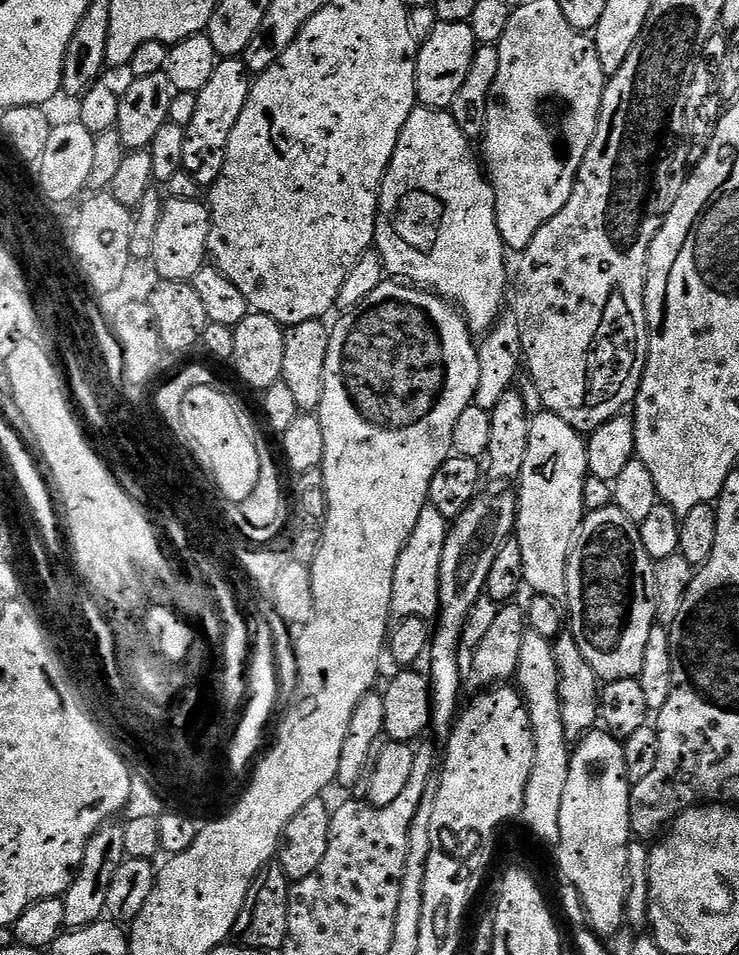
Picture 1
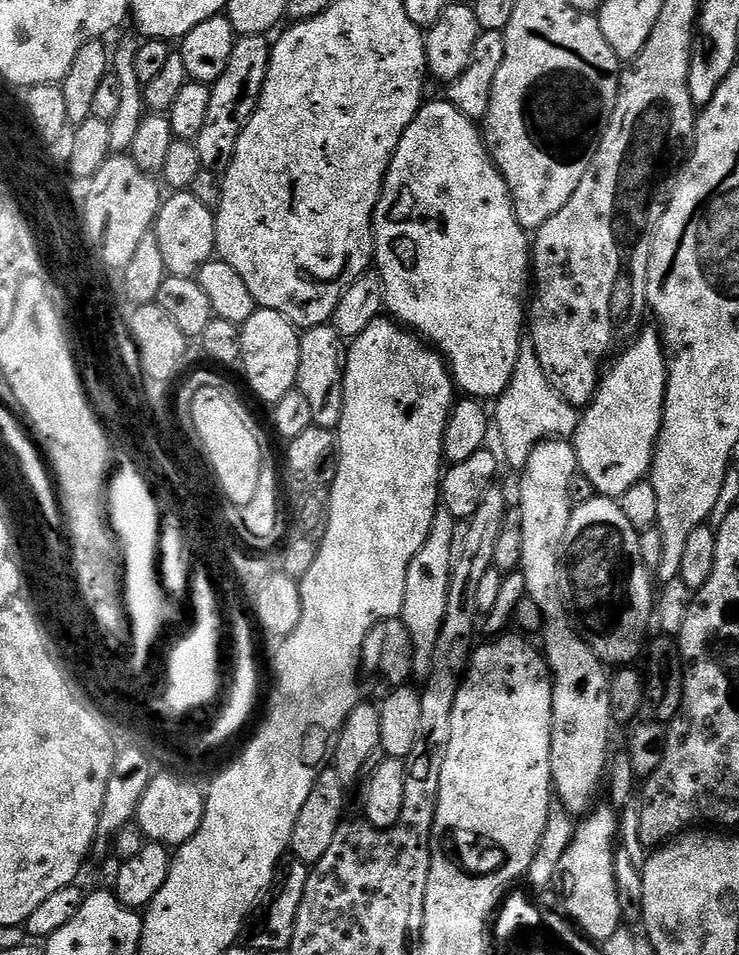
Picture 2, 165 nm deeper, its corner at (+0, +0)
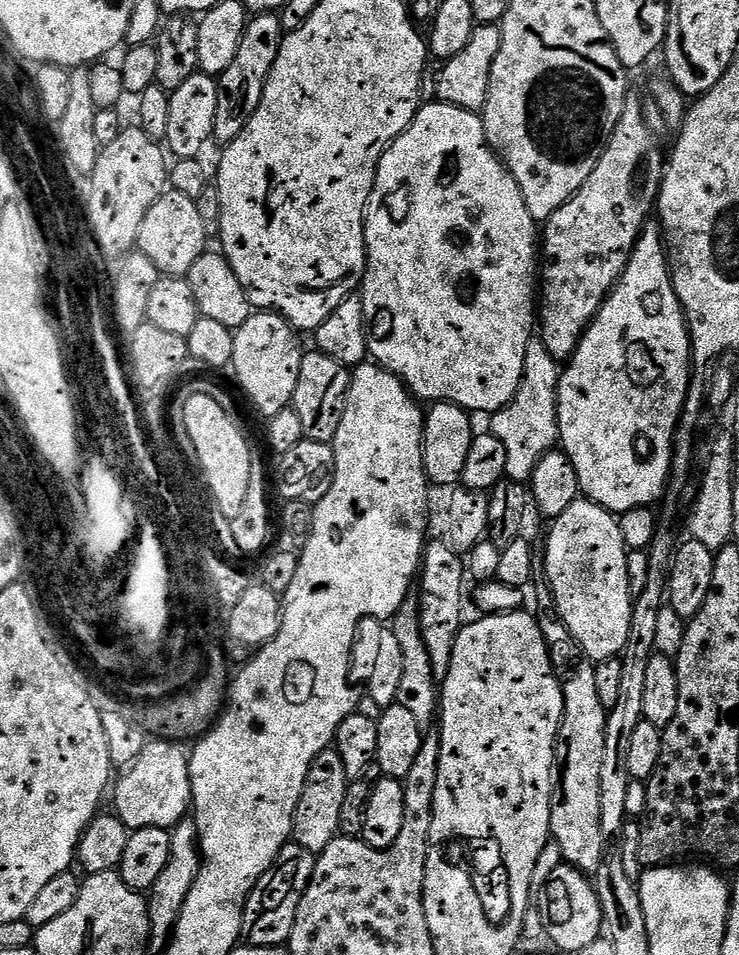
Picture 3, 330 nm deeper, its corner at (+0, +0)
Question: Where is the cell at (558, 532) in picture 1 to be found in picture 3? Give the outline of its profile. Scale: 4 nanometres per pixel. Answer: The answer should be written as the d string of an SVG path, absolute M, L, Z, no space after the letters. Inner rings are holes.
M543 590L536 596L540 603L538 619L540 629L548 643L548 653L552 659L552 669L560 680L560 689L564 695L564 717L560 723L560 732L556 740L555 780L552 783L552 813L550 814L551 839L560 848L563 863L571 864L573 868L585 874L595 874L606 851L606 841L602 834L600 821L600 787L598 777L602 775L602 749L606 746L607 711L598 702L598 689L594 686L596 664L589 660L576 644L576 639L562 622L552 603L551 591Z

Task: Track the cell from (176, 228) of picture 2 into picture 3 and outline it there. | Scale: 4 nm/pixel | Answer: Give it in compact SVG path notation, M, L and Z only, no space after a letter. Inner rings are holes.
M165 190L150 206L146 218L142 218L142 230L136 239L138 251L146 254L154 266L158 266L161 276L187 277L190 266L198 262L198 258L209 247L210 237L202 222L202 214L198 214L195 200L186 198L186 194L178 194Z

